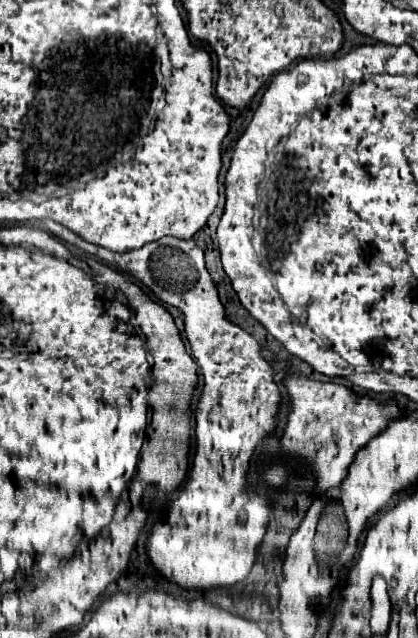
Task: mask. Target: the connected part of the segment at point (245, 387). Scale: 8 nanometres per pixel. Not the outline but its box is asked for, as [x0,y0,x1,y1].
[44,220,280,588]

